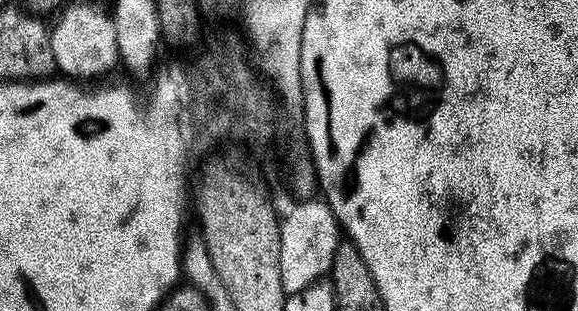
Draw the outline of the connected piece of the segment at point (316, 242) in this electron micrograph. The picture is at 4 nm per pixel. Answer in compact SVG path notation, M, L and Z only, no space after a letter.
M324 200L314 201L295 201L295 206L280 218L280 284L284 284L287 295L327 277L332 268L332 256L336 256L338 243L344 238L332 208Z

